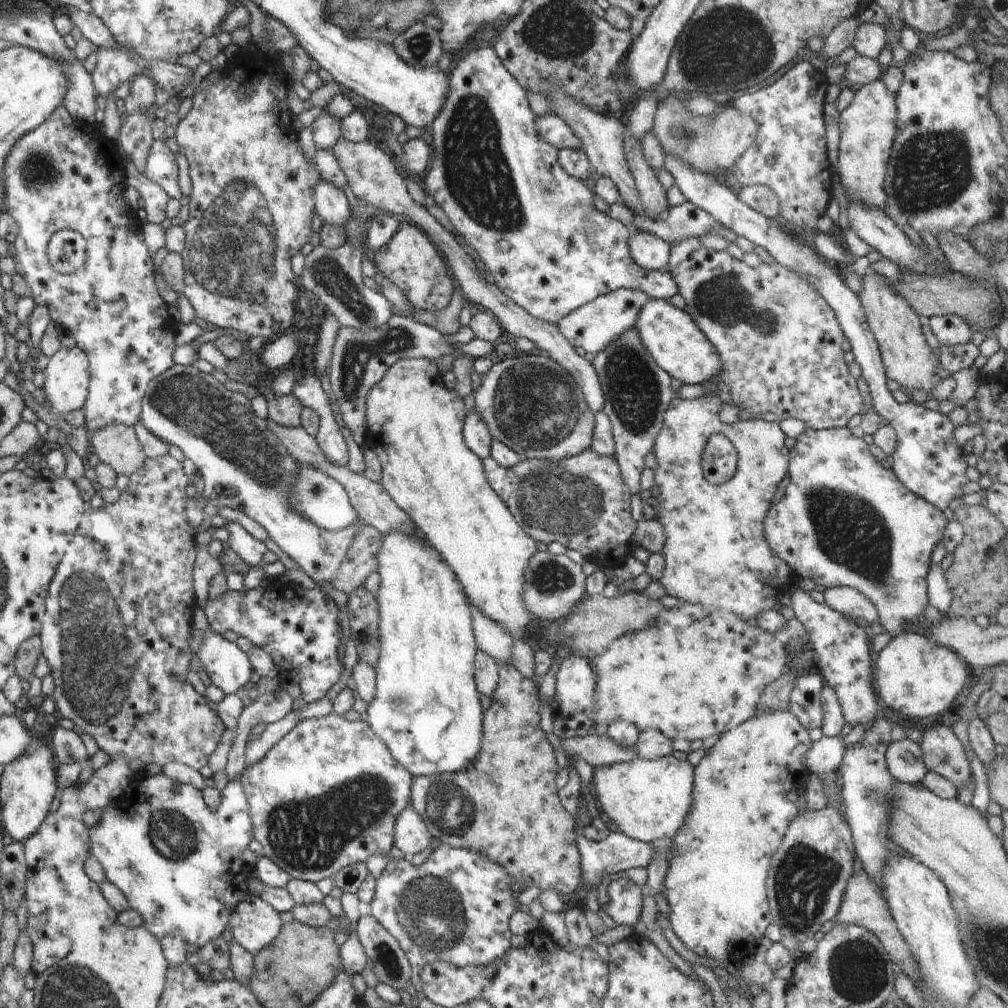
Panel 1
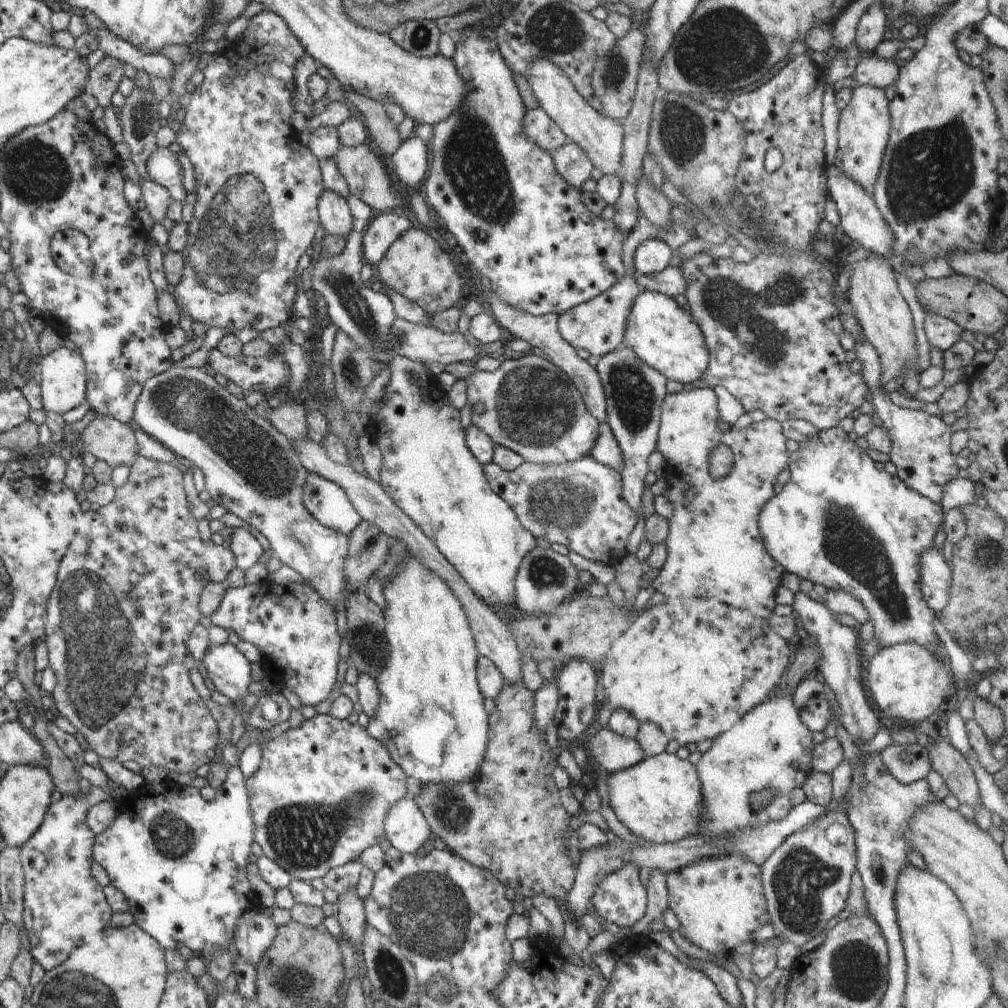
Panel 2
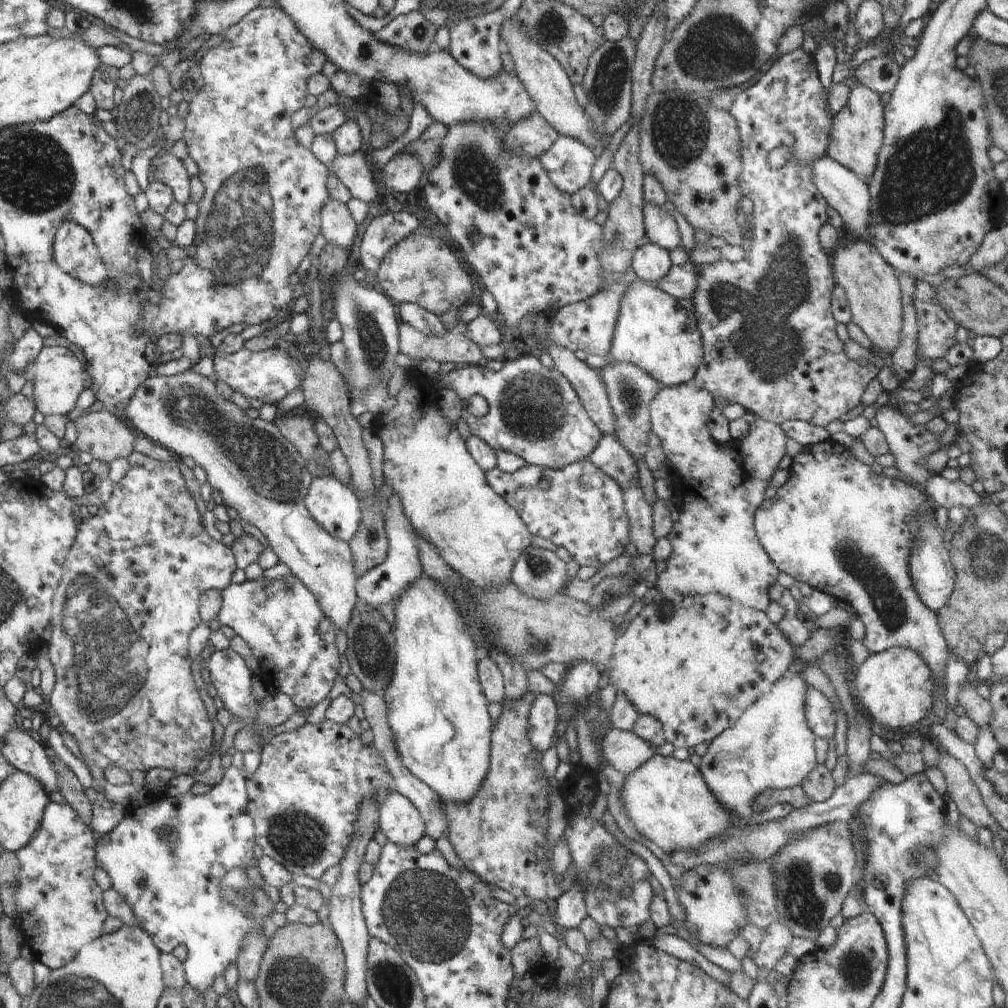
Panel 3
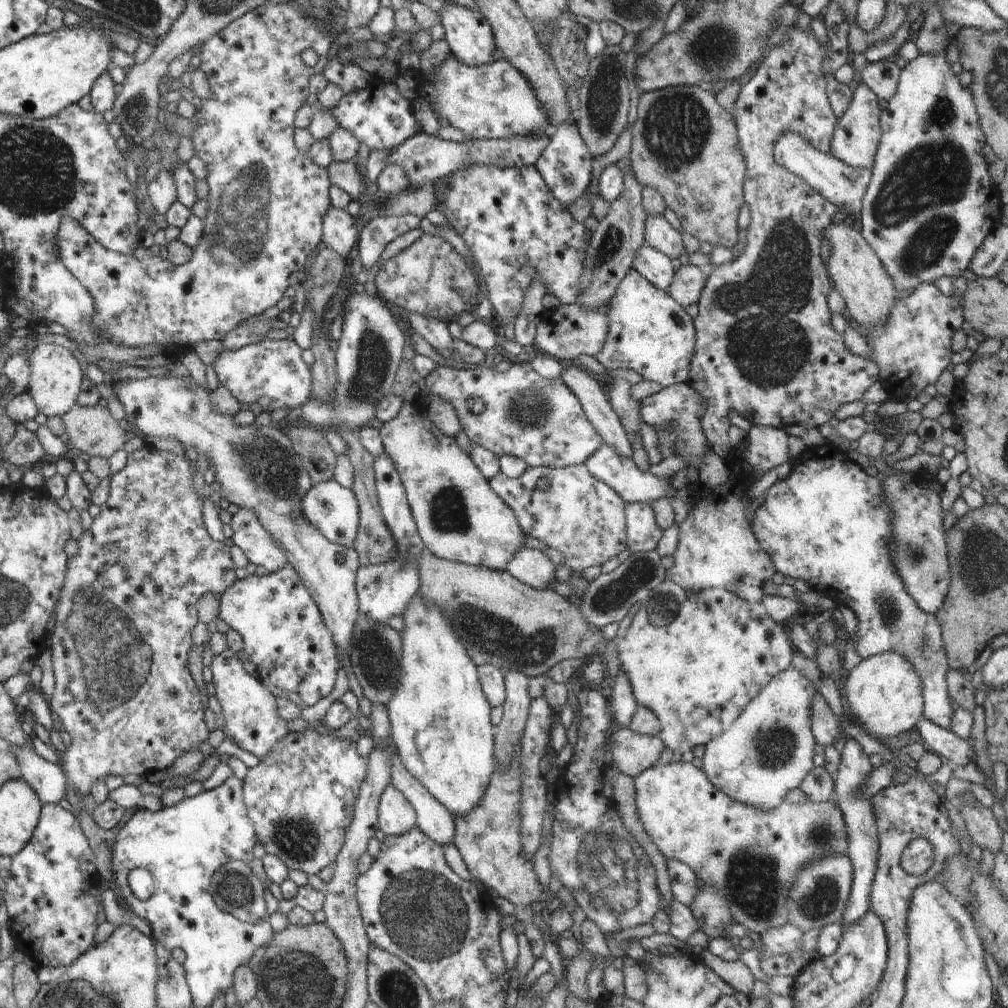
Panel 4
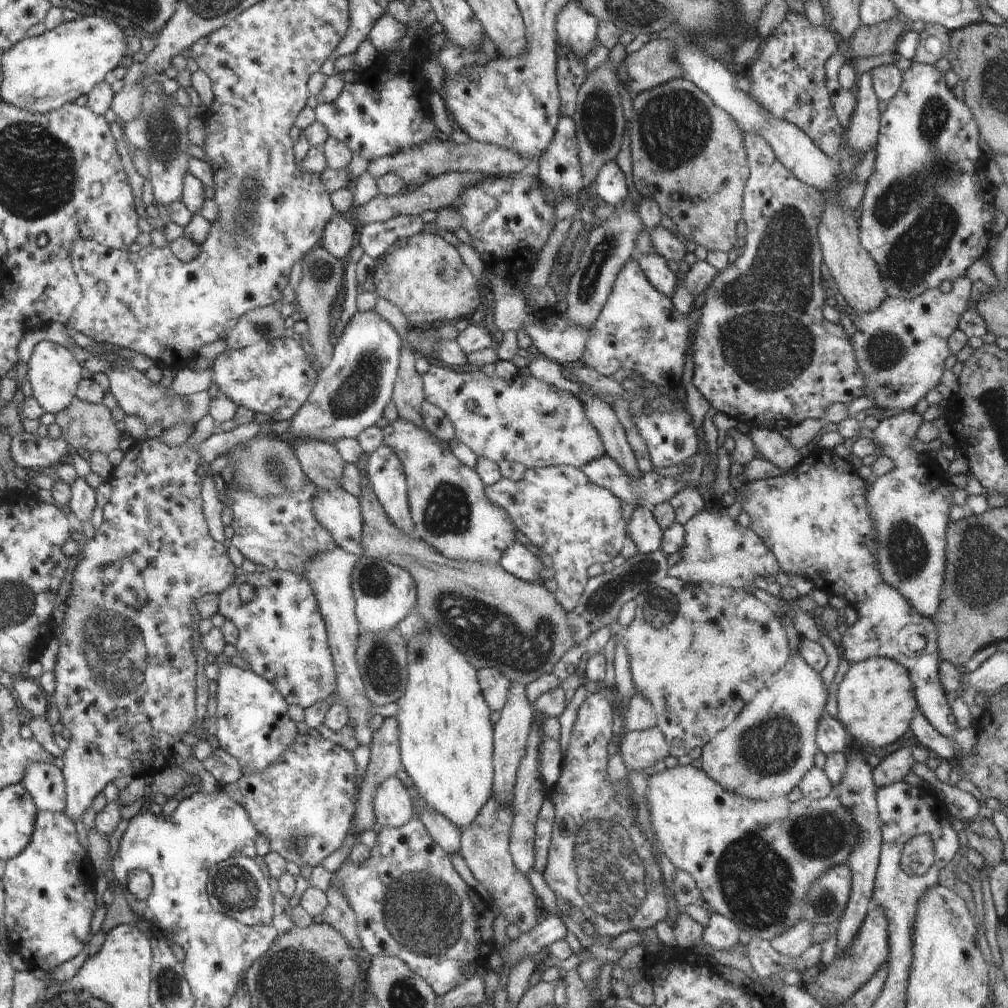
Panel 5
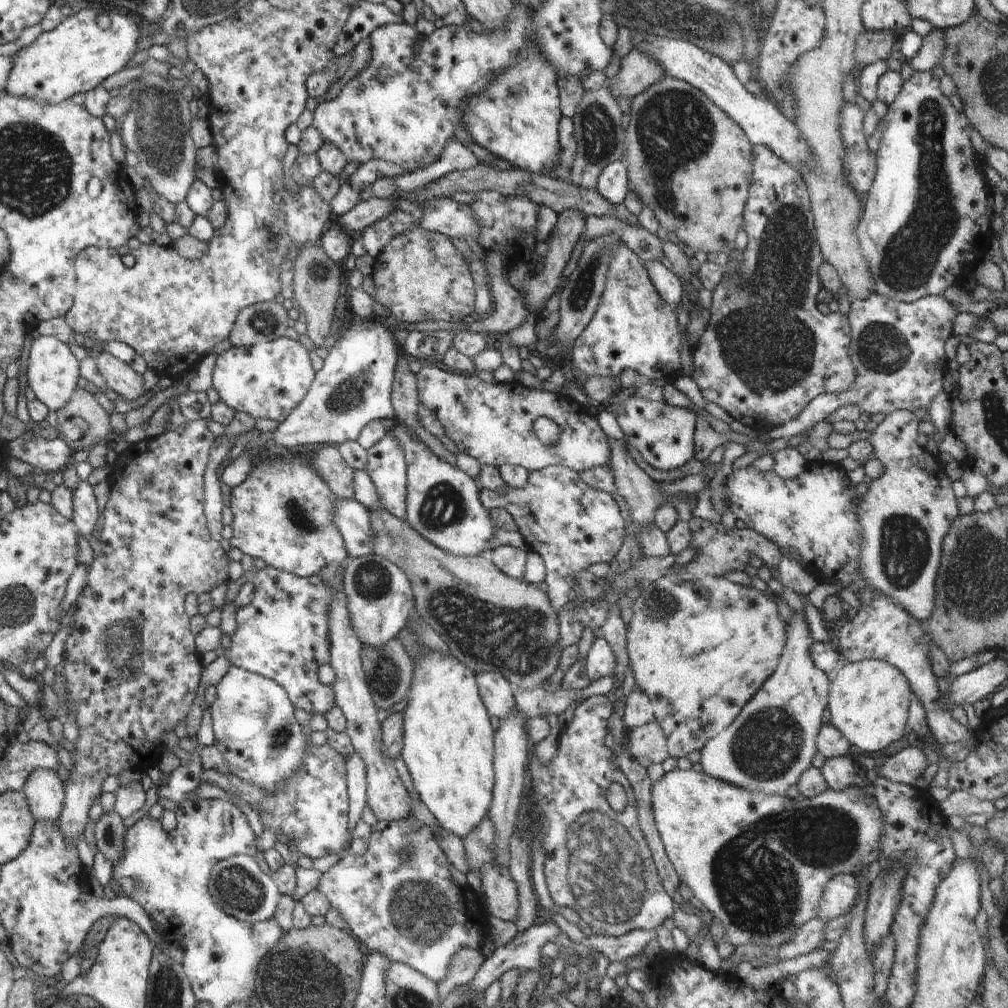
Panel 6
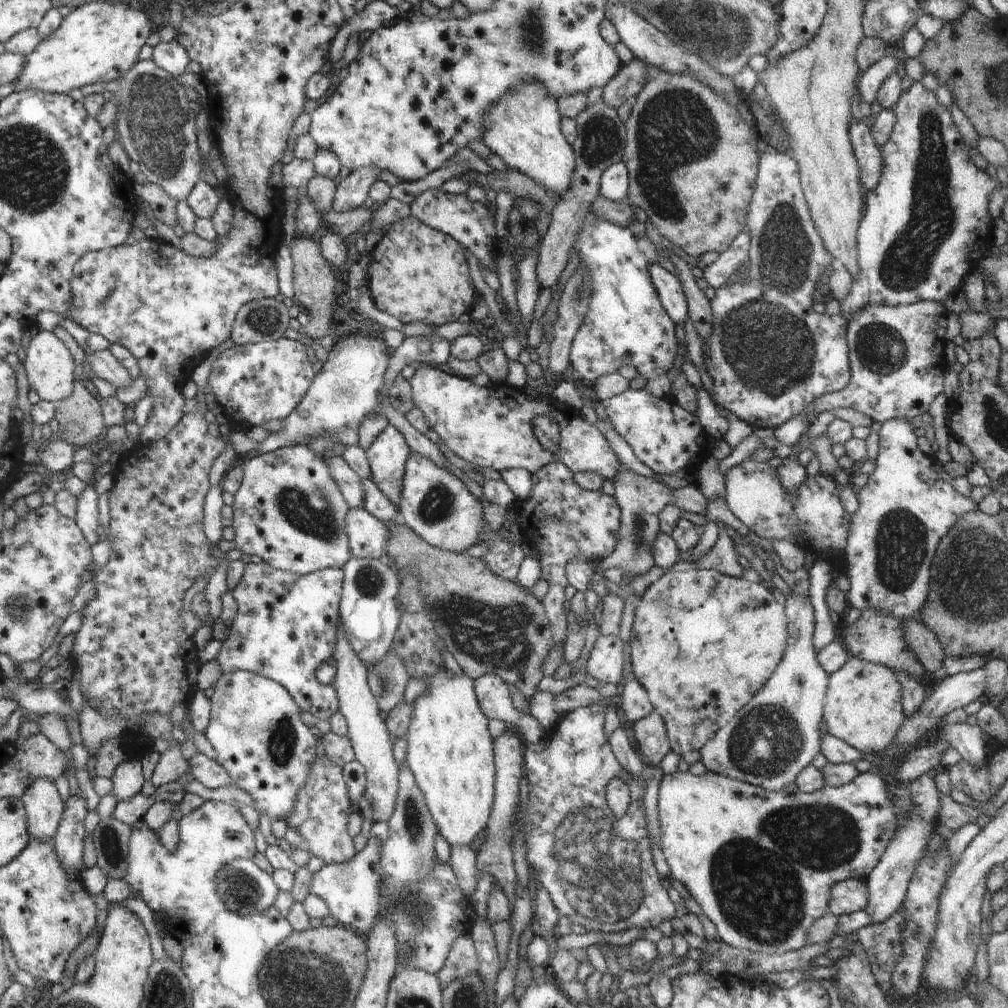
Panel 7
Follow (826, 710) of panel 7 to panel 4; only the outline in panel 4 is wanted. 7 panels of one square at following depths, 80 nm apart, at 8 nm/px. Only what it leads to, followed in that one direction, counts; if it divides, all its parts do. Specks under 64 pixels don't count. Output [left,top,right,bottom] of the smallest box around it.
[842,651,924,740]

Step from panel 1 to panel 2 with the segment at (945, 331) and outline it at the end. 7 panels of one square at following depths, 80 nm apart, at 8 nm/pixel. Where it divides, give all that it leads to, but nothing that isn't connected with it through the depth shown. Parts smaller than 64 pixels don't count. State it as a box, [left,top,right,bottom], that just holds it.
[924,314,963,351]

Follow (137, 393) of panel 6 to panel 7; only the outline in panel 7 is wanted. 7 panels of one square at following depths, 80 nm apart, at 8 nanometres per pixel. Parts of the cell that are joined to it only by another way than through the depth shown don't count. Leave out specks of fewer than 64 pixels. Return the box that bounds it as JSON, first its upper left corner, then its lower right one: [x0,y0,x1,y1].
[88,349,134,388]

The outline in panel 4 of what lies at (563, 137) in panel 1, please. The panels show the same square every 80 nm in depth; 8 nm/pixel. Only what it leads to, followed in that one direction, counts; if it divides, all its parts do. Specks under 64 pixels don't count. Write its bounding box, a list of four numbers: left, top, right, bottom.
[388,133,551,188]

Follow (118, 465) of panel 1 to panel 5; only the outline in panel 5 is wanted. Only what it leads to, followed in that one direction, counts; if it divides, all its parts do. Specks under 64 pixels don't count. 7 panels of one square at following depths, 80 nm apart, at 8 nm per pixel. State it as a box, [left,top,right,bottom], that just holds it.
[55,397,126,455]

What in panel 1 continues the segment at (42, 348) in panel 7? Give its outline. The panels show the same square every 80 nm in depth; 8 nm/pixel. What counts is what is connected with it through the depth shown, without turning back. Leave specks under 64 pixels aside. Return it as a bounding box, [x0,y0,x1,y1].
[44,348,90,416]

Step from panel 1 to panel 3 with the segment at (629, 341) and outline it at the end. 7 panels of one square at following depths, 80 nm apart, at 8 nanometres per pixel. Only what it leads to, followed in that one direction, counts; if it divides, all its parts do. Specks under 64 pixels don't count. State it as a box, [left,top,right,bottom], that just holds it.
[597,361,660,555]

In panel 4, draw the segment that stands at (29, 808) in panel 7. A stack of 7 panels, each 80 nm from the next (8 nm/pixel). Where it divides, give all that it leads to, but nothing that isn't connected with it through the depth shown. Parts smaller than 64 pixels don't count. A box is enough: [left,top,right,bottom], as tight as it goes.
[15,747,67,806]

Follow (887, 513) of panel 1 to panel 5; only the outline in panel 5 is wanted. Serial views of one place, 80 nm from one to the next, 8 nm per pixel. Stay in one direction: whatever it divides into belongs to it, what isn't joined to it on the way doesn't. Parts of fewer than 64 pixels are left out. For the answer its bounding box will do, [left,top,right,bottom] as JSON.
[737,446,958,737]

